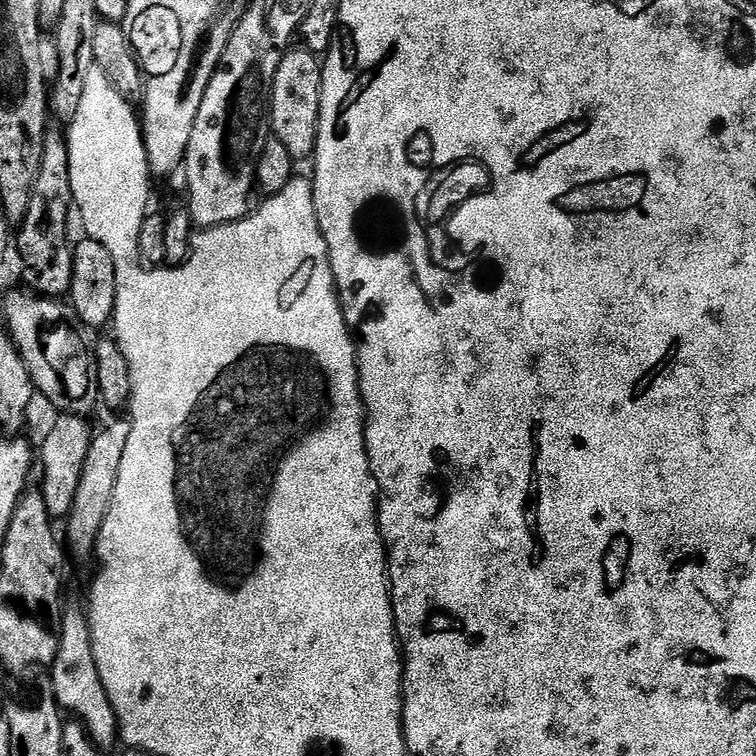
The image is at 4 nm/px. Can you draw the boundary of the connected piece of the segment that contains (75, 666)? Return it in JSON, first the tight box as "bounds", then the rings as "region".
{"bounds":[50,611,118,750],"region":[[[65,611],[58,624],[58,635],[58,650],[50,665],[50,691],[61,709],[84,725],[93,744],[107,750],[112,743],[117,743],[118,721],[114,706],[106,694],[106,686],[102,686],[102,678],[98,674],[98,662],[92,649],[92,625],[88,623],[87,615],[83,611]]]}

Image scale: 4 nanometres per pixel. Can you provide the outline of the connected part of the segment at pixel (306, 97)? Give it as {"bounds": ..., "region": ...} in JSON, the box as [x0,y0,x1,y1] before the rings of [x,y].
{"bounds":[270,50,322,162],"region":[[[289,50],[284,53],[282,62],[278,66],[278,74],[274,74],[272,83],[272,107],[270,109],[270,132],[286,150],[290,150],[293,161],[300,162],[313,155],[316,151],[316,139],[318,138],[318,122],[320,121],[320,99],[322,98],[322,67],[317,53],[307,50]]]}

